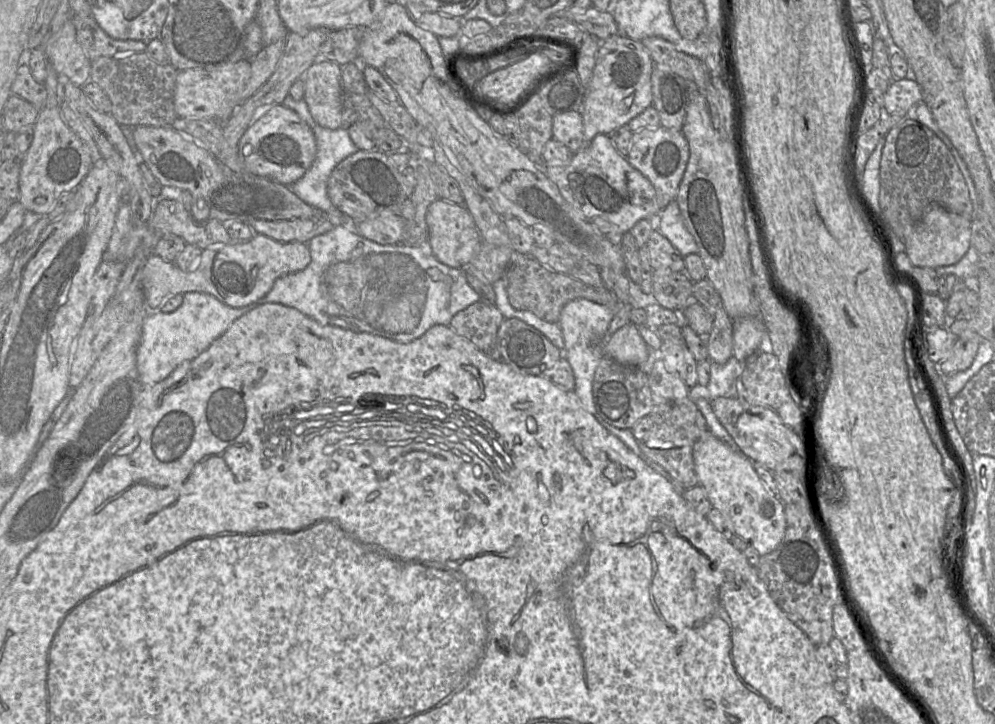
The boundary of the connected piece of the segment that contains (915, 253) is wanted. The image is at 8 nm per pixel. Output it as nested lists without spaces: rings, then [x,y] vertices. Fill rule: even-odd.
[[[930,207],[903,241],[905,252],[913,265],[936,269],[959,262],[971,246],[971,236],[970,219],[942,207]]]

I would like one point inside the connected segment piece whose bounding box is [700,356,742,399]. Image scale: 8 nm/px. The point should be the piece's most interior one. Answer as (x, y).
(722, 379)

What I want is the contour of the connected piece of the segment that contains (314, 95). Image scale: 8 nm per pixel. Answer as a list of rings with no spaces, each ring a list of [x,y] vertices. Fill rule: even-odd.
[[[317,57],[303,76],[305,85],[304,101],[314,121],[320,126],[335,130],[342,127],[342,81],[341,66],[328,59]]]

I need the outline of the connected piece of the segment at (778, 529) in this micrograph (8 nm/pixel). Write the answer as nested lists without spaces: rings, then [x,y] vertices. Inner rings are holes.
[[[711,433],[694,444],[693,459],[699,484],[704,487],[712,507],[728,518],[733,533],[749,542],[759,556],[775,550],[786,529],[784,503],[766,488],[755,471],[754,462],[737,447],[731,447]]]

